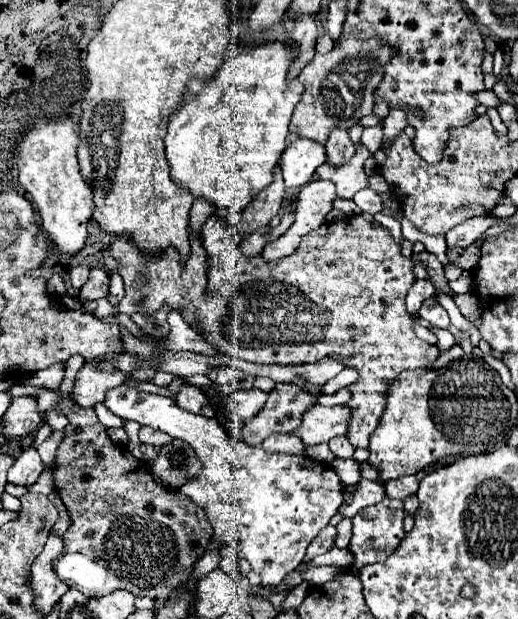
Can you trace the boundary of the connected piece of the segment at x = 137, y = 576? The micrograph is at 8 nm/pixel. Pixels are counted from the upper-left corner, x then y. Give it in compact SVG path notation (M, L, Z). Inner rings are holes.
M62 397L58 409L70 419L70 425L66 427L66 437L62 441L62 445L58 447L58 453L56 453L56 461L58 461L58 469L54 471L54 483L56 483L56 491L58 495L62 497L62 501L68 505L68 511L70 511L70 517L72 517L72 525L70 529L64 533L64 551L62 555L54 561L54 573L72 589L78 589L80 593L84 593L86 597L104 597L108 593L112 593L114 589L124 589L124 591L130 591L132 595L140 597L140 595L146 595L150 599L168 599L170 593L174 593L180 585L184 585L192 573L192 565L194 561L198 561L198 557L202 557L202 553L206 551L208 547L208 541L212 537L212 525L208 523L206 519L206 513L204 509L200 509L198 505L194 505L186 495L182 493L174 493L172 489L162 489L160 485L154 485L152 477L148 471L144 471L144 463L134 459L126 447L122 445L116 445L110 441L110 437L106 435L106 427L98 421L94 409L80 409L78 405L74 405L72 399L68 397Z

